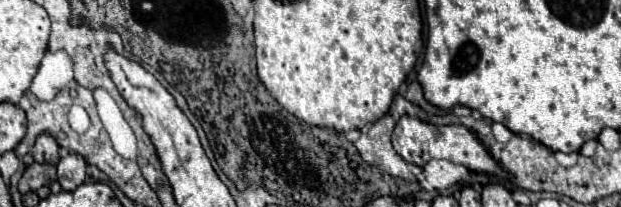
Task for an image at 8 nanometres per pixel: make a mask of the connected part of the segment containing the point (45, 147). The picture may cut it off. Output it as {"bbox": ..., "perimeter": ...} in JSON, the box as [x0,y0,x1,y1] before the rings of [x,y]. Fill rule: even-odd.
{"bbox":[33,134,59,164],"perimeter":[[[41,134],[37,138],[35,148],[33,148],[33,160],[41,162],[41,164],[43,162],[51,162],[51,164],[59,162],[59,146],[49,134]]]}

